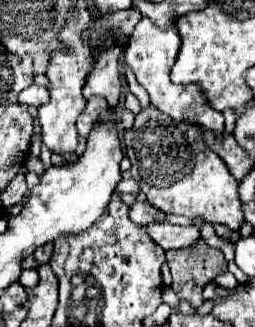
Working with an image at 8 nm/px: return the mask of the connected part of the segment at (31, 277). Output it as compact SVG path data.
M31 268L31 269L24 269L20 275L19 282L25 287L25 288L34 288L37 286L39 282L39 276L37 269Z

